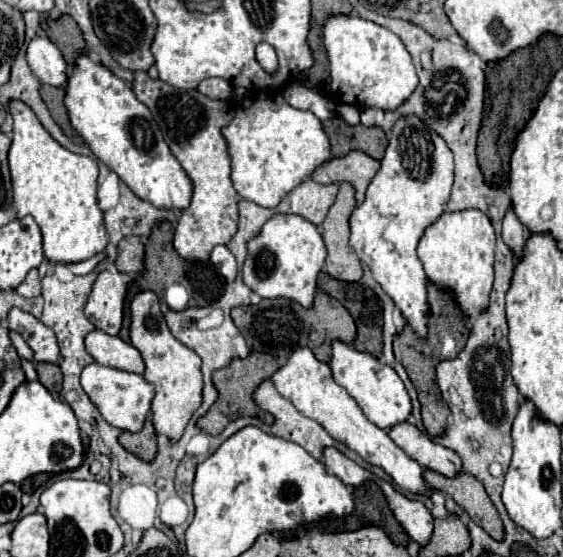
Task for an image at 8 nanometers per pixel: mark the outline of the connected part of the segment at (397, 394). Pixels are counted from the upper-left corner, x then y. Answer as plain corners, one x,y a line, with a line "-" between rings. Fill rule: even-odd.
335,340
331,370
333,370
333,380
355,398
355,402
363,410
363,414
381,430
389,430
395,424
401,424
409,418
413,406
411,406
411,398
409,398
401,378
397,376
397,372
391,366
381,364
375,356
363,354
363,352
355,350
351,344

